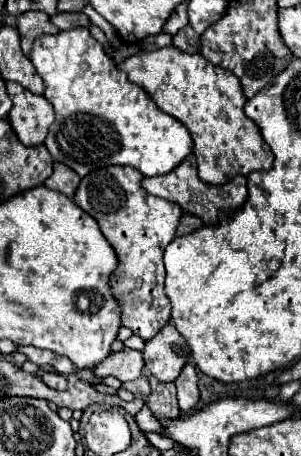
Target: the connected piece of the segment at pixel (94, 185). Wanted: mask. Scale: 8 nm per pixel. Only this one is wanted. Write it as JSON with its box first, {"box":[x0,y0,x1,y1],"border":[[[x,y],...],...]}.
{"box":[74,166,182,342],"border":[[[108,166],[82,178],[74,202],[96,218],[104,238],[118,256],[118,268],[110,276],[110,292],[120,304],[122,326],[148,342],[170,320],[170,300],[164,292],[164,248],[174,240],[182,210],[170,200],[156,198],[140,188],[142,174],[132,166]]]}

